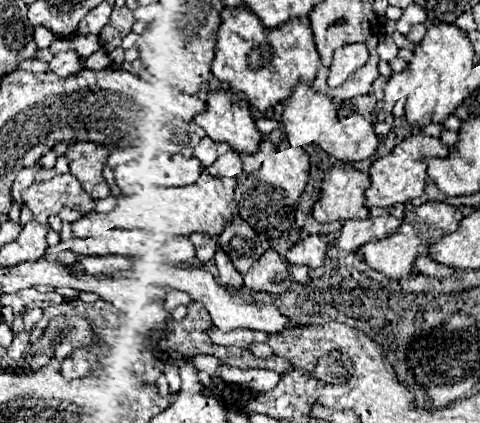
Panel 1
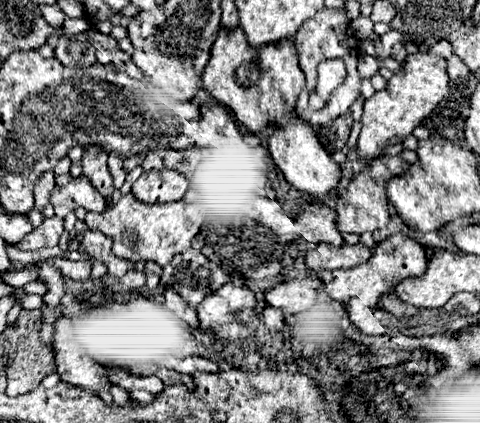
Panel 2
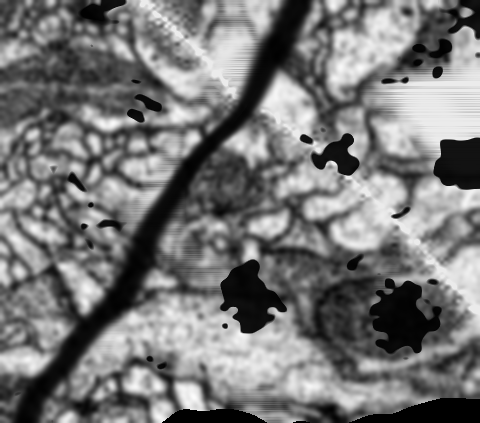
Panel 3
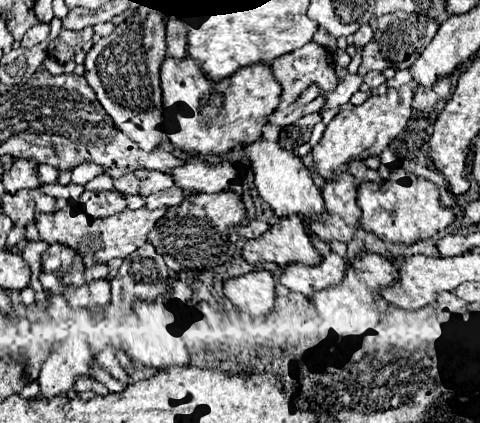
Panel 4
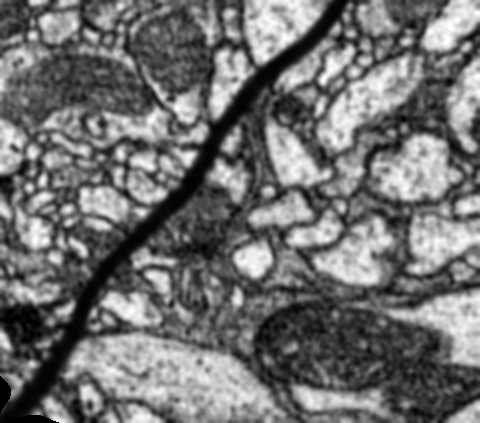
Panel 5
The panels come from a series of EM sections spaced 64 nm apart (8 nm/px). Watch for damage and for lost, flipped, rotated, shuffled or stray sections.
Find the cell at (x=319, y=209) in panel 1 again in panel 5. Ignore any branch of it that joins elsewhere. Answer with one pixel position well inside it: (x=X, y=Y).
(x=291, y=208)

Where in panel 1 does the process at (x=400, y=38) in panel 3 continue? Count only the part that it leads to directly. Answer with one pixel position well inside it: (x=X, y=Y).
(x=442, y=67)

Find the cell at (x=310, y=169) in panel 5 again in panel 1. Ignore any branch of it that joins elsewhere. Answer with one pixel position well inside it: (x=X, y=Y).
(x=311, y=123)

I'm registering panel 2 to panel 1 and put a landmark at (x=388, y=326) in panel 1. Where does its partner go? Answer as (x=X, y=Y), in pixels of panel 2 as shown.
(x=349, y=374)

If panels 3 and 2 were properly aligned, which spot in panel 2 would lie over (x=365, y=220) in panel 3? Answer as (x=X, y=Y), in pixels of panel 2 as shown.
(x=370, y=281)

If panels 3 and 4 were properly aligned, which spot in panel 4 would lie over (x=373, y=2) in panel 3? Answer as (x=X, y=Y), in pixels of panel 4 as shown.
(x=375, y=90)

